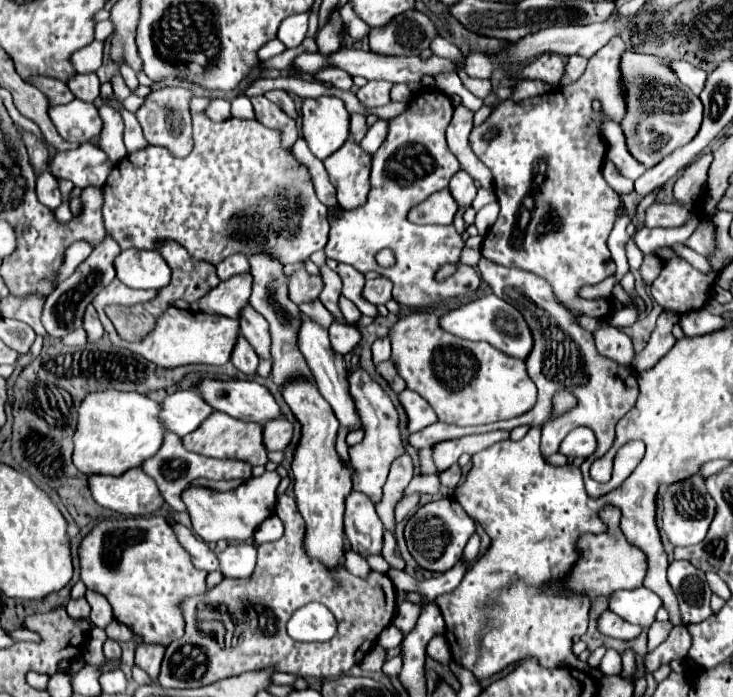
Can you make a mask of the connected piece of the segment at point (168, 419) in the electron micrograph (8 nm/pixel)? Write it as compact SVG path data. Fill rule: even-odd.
M190 389L190 391L178 391L168 395L162 401L162 411L160 419L164 423L166 431L172 431L180 437L192 433L194 429L200 427L200 423L212 413L214 409L202 401L200 393Z

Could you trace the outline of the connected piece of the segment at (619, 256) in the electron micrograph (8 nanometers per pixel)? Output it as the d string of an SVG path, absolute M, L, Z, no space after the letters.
M624 215L624 217L620 217L616 223L618 223L618 225L614 225L614 229L612 229L608 245L610 245L612 257L614 257L616 265L618 265L616 279L620 281L620 279L622 279L622 275L624 275L624 273L628 273L628 261L626 261L626 249L624 249L624 247L626 247L626 241L628 241L626 225L630 223L630 217L628 217L628 215Z

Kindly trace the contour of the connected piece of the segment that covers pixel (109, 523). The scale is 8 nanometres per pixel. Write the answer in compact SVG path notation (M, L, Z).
M156 515L156 517L104 519L104 521L100 521L100 523L98 523L98 525L96 525L96 527L82 539L82 543L80 543L80 547L78 547L78 561L80 561L80 579L84 581L84 585L86 585L88 589L92 589L92 591L104 595L104 597L108 599L108 603L112 605L112 609L114 609L114 619L116 619L118 623L130 627L134 633L142 635L142 637L144 637L144 643L162 643L162 645L168 645L168 643L172 643L174 639L182 637L182 635L184 635L184 615L182 615L182 609L180 609L182 601L188 599L188 597L196 597L196 595L200 595L200 593L206 591L206 583L204 583L204 579L206 579L206 571L198 571L198 569L194 569L194 565L190 563L188 553L182 549L182 545L178 543L174 531L170 529L170 525L164 521L162 515Z

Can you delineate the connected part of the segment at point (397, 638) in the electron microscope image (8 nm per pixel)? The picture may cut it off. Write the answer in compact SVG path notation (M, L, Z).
M392 623L392 625L388 625L388 627L380 633L378 643L380 643L382 647L386 647L386 649L392 649L392 647L398 647L398 645L402 643L402 639L404 639L404 633Z

